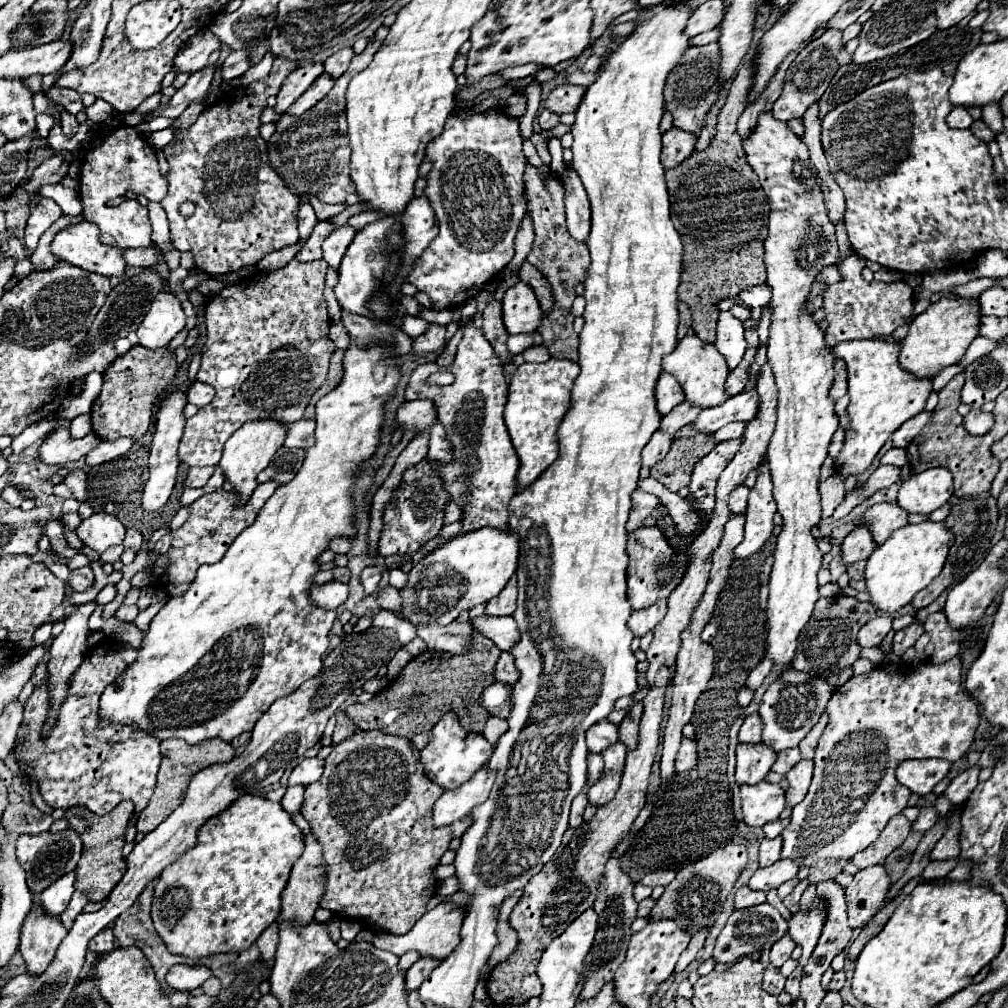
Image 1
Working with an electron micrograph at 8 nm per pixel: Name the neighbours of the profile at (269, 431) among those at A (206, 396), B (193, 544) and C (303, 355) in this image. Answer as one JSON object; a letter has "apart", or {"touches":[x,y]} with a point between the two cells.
{"A":"apart","B":{"touches":[247,498]},"C":{"touches":[242,425]}}

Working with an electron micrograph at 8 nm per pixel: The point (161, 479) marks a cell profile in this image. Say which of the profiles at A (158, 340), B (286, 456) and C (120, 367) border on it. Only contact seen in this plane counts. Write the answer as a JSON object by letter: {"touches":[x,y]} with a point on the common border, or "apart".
{"A":"apart","B":"apart","C":{"touches":[156,405]}}

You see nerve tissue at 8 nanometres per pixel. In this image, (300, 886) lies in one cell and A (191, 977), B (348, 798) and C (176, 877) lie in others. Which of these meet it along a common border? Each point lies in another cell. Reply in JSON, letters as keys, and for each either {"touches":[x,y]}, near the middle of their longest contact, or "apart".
{"A":"apart","B":{"touches":[324,865]},"C":{"touches":[289,875]}}

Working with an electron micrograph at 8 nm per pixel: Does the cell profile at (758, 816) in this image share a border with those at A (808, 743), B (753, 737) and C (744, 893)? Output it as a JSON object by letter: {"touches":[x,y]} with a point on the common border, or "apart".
{"A":"apart","B":"apart","C":"apart"}

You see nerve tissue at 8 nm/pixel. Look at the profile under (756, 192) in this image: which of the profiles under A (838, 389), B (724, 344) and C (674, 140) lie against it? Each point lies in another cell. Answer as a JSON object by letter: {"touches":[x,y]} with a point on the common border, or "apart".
{"A":"apart","B":{"touches":[716,327]},"C":{"touches":[679,163]}}

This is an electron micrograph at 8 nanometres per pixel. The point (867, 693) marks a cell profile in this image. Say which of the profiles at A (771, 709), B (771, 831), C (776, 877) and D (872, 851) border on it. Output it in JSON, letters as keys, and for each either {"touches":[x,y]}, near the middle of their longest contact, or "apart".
{"A":{"touches":[829,700]},"B":{"touches":[786,827]},"C":{"touches":[791,859]},"D":{"touches":[878,835]}}

